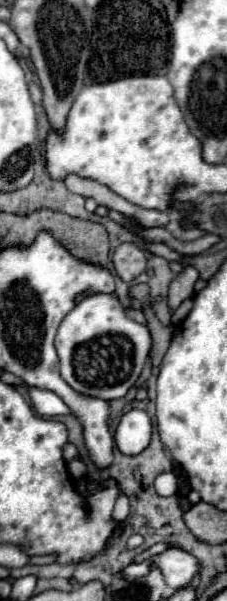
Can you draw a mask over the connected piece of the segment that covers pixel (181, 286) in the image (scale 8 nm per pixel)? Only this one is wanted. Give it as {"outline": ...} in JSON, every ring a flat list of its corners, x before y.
{"outline":[[184,267,176,279,170,283,170,293,168,293,168,305,176,309,184,299,194,295,194,283,198,281,198,271,194,267]]}

